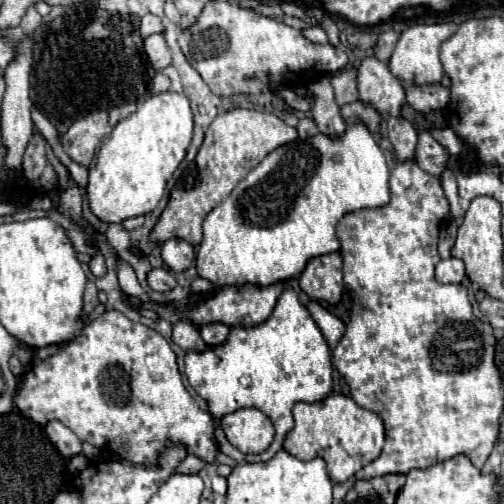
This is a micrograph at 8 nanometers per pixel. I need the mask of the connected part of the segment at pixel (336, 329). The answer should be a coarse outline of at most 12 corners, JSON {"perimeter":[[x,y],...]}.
{"perimeter":[[317,301],[307,305],[329,347],[339,343],[345,325]]}

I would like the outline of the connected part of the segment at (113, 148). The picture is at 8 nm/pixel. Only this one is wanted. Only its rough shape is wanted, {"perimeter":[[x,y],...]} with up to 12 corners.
{"perimeter":[[181,93],[101,141],[87,199],[103,223],[161,201],[193,135]]}

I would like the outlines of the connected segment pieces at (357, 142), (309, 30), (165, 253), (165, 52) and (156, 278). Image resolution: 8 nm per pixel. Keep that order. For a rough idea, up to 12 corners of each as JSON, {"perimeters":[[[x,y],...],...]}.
{"perimeters":[[[363,123],[271,151],[203,221],[197,273],[271,285],[389,203]],[[305,27],[301,33],[313,43],[327,43],[321,27]],[[183,239],[161,245],[161,259],[173,273],[195,261],[195,249]],[[151,35],[145,53],[155,71],[171,63],[169,47],[161,35]],[[151,269],[147,283],[153,291],[171,291],[175,279],[167,269]]]}

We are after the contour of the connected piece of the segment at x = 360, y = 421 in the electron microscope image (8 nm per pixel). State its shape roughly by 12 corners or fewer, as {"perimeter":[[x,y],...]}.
{"perimeter":[[351,397],[295,403],[283,449],[333,483],[381,455],[383,421]]}

